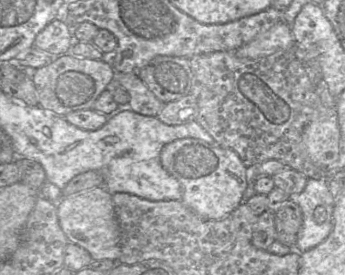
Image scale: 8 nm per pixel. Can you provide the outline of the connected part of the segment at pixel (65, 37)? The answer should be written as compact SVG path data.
M54 19L34 41L34 47L57 57L70 52L75 43L73 30L61 19Z

